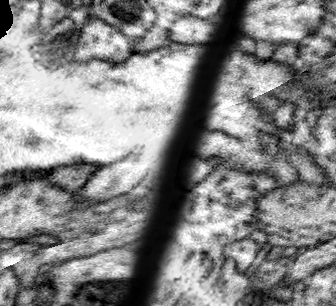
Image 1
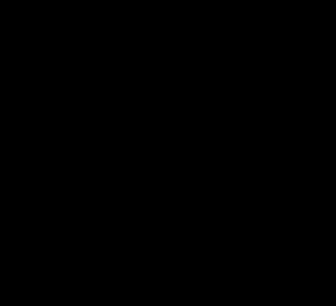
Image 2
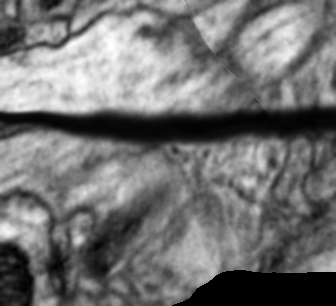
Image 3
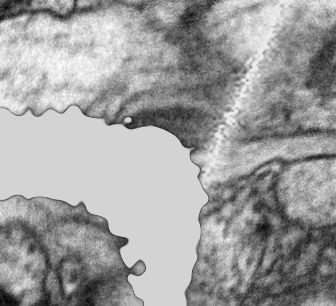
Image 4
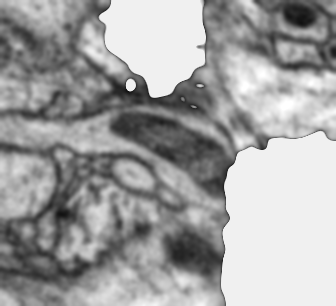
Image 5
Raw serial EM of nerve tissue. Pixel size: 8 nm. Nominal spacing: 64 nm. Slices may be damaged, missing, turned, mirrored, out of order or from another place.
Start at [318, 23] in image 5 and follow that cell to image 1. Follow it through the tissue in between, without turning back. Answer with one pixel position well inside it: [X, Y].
[121, 5]

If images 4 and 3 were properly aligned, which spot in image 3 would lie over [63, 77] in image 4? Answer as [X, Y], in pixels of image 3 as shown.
[67, 90]

